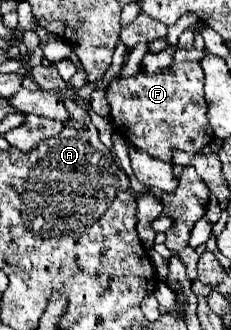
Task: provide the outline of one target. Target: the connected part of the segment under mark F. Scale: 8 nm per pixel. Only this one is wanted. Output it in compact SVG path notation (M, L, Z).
M197 61L174 62L169 72L161 74L135 74L131 78L115 76L107 88L113 127L129 140L129 144L163 162L171 162L173 150L197 154L213 140L213 130L207 122L204 79L203 69Z

